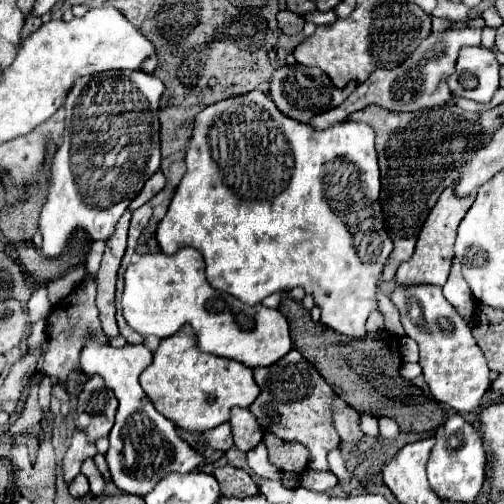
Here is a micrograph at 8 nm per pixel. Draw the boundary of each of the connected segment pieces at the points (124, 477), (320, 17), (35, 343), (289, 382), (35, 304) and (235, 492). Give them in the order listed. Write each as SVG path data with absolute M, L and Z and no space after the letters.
M90 336L80 352L80 370L86 376L98 374L120 402L116 424L110 432L110 448L106 452L112 482L118 490L140 498L150 494L168 472L192 472L202 464L202 456L176 434L176 426L152 406L150 398L140 388L138 376L148 364L152 364L152 352L144 344L114 348L112 344L102 344L96 336Z
M314 10L312 14L306 14L304 16L308 22L314 22L314 24L330 24L330 22L334 22L338 16L334 14L334 10L330 10L330 12L320 12L320 10Z
M50 312L42 317L33 327L33 332L27 339L27 344L29 348L36 348L42 346L46 341L46 327L47 327L47 317Z
M290 350L272 366L254 368L260 396L252 402L250 412L264 430L286 442L300 442L310 450L310 468L328 470L326 454L342 444L332 422L332 400L338 396L320 372L298 352Z
M46 284L38 286L34 290L34 294L30 296L28 300L28 316L30 316L30 324L34 324L44 312L48 312L50 308L50 302L48 302L48 296L46 296Z
M222 466L214 470L214 476L220 484L220 492L222 496L234 496L234 498L244 498L244 496L252 496L258 492L256 482L240 468L236 466Z

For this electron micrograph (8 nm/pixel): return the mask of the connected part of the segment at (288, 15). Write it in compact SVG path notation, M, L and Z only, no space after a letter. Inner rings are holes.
M290 10L280 12L276 18L278 18L278 26L280 26L280 30L282 30L284 34L290 34L290 36L300 34L302 28L304 28L304 22L306 22L302 16L292 14Z

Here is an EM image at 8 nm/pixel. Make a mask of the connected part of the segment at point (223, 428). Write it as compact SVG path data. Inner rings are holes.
M224 422L224 424L220 424L220 426L216 426L216 428L208 430L208 432L204 432L204 440L206 440L214 450L222 450L222 452L230 450L232 444L234 444L228 422Z

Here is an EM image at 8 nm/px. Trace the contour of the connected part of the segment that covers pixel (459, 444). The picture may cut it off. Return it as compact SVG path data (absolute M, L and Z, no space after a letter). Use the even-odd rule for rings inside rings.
M454 414L436 430L436 440L438 442L432 448L426 466L426 474L432 490L440 498L474 502L474 498L482 492L482 480L484 480L484 450L478 432L462 416Z

